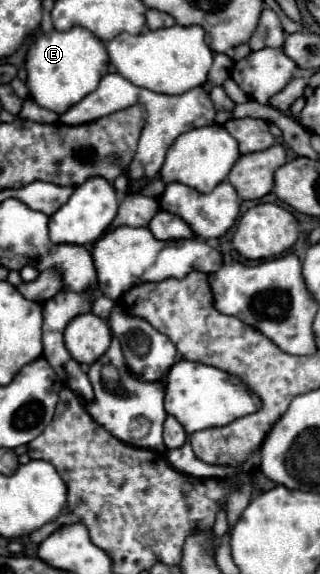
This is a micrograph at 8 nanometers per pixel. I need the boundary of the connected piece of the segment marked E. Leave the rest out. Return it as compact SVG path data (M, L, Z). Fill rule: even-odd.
M73 27L69 31L39 33L27 53L27 87L31 97L45 109L65 113L83 97L97 89L101 77L107 75L105 45L87 29Z

